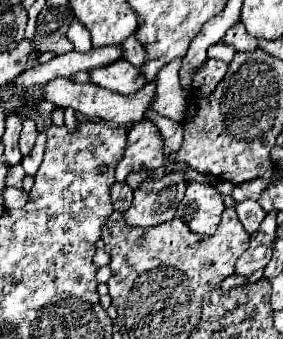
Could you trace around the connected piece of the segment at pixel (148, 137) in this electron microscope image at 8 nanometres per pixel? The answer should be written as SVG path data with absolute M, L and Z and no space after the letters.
M149 120L133 124L127 136L125 156L115 172L117 182L125 182L125 176L131 170L157 170L161 166L163 166L163 138L159 134L159 128Z

